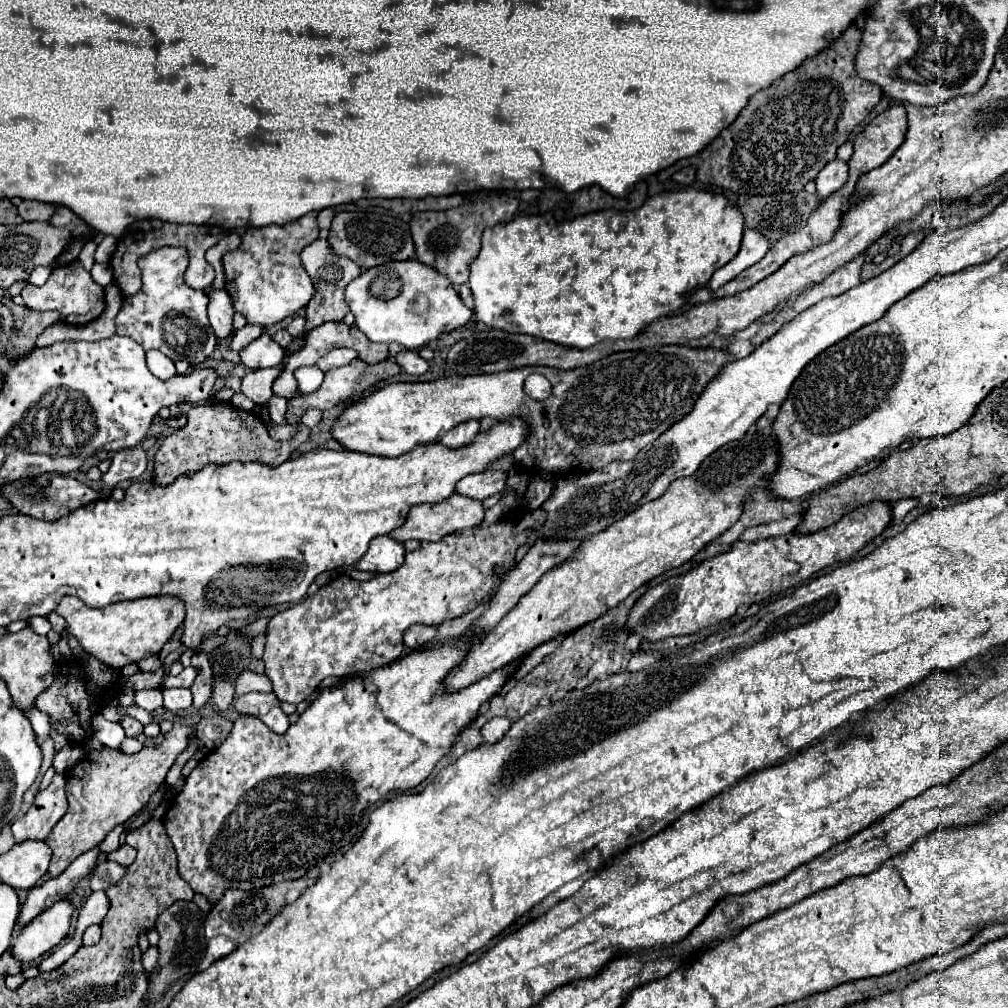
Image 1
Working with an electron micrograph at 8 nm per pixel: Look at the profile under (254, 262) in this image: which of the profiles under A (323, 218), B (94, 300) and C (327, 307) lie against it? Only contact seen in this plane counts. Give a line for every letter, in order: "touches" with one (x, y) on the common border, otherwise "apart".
A: touches (317, 222)
B: apart
C: touches (306, 271)

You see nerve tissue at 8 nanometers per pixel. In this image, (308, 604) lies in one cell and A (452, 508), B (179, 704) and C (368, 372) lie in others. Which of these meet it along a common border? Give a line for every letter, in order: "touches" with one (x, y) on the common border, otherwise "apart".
A: touches (449, 534)
B: apart
C: apart

